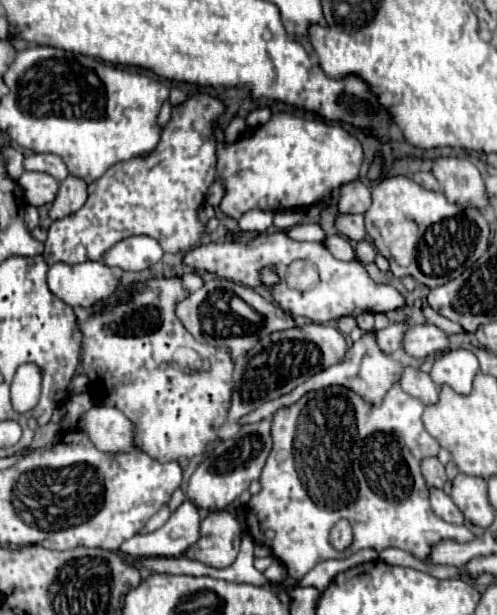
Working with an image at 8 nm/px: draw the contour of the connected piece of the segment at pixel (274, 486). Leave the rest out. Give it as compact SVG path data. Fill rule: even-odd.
M395 385L387 397L383 399L383 405L379 407L373 407L373 405L367 405L357 393L345 389L345 387L327 387L327 389L319 389L319 391L311 391L307 395L303 395L295 405L291 407L285 407L285 409L279 409L275 415L273 415L273 427L271 427L271 435L273 435L273 451L267 459L267 465L259 477L261 481L261 491L257 495L251 497L251 501L245 505L245 517L247 517L247 527L249 527L249 533L253 537L255 543L261 543L261 545L267 545L273 555L283 561L283 565L287 567L287 573L293 581L299 581L305 573L309 573L317 563L325 561L325 559L341 559L341 557L349 557L353 553L357 553L359 549L375 549L375 551L383 551L387 547L397 547L397 549L403 549L403 551L409 551L411 555L415 555L417 559L423 559L431 545L441 541L441 539L453 539L457 543L467 543L467 541L473 541L475 535L465 527L465 525L451 525L451 523L445 523L441 517L437 517L433 511L431 511L431 505L429 505L429 487L423 479L423 473L421 473L421 461L425 457L435 457L439 453L439 441L435 437L431 437L421 421L423 417L423 411L425 411L425 405L421 401L417 401L415 397L407 395L399 385ZM341 519L347 519L349 525L353 527L353 543L341 553L337 551L331 543L329 543L329 531L335 527L337 521Z

